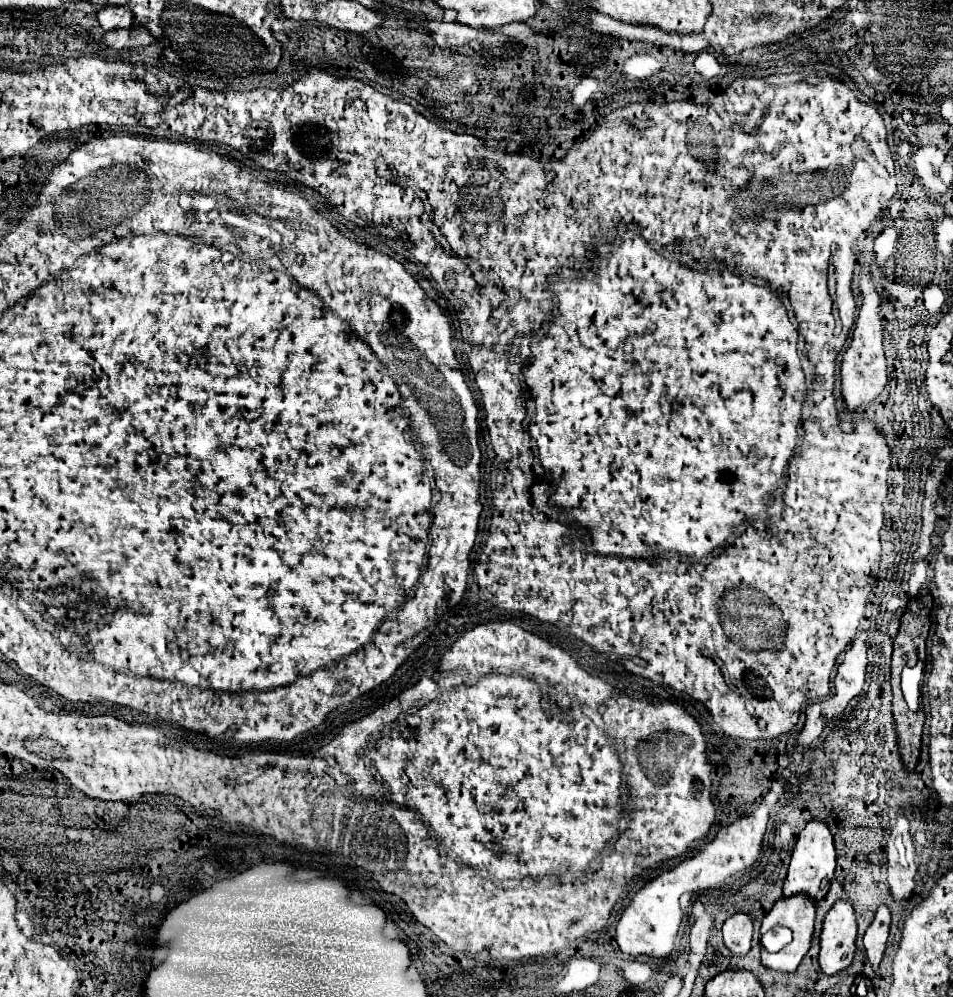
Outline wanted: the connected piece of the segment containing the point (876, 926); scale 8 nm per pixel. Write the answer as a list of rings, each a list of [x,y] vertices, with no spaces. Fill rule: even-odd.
[[[879,905],[873,923],[867,927],[863,943],[865,943],[865,951],[867,957],[873,965],[873,969],[877,971],[879,961],[883,957],[885,951],[885,943],[887,943],[887,935],[889,935],[889,923],[891,923],[891,911],[887,905]]]

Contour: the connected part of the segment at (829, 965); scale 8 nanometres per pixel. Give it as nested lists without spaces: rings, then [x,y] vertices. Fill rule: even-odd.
[[[837,901],[825,915],[821,929],[819,967],[825,975],[837,975],[847,969],[855,955],[857,921],[849,901]]]

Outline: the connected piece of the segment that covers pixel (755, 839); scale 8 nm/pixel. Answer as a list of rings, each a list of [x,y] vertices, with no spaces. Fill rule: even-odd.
[[[759,805],[751,815],[719,829],[715,839],[693,859],[683,861],[675,869],[663,873],[659,879],[649,881],[645,889],[637,891],[617,923],[615,941],[619,949],[633,959],[639,955],[647,955],[655,959],[667,957],[673,951],[673,943],[675,943],[675,937],[677,937],[677,931],[683,919],[681,901],[679,901],[681,895],[715,889],[717,885],[725,883],[731,875],[751,867],[761,853],[761,843],[767,831],[767,821],[769,821],[769,809]]]

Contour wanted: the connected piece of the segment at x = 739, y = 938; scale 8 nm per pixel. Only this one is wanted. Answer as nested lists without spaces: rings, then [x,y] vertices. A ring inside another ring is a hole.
[[[737,913],[723,923],[723,943],[735,955],[745,955],[751,949],[751,933],[753,921],[743,913]]]

